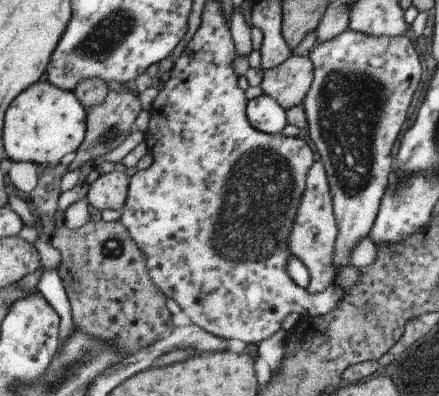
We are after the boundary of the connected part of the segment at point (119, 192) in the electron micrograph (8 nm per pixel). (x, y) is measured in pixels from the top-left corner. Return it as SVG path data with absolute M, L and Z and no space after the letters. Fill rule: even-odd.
M113 170L107 174L101 174L89 185L87 203L95 210L119 210L125 204L127 194L128 176L121 171Z

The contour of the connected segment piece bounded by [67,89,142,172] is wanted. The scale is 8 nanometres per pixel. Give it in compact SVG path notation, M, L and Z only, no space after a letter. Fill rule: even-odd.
M128 89L123 92L107 90L101 104L89 106L86 109L85 135L79 147L74 151L75 157L67 167L69 171L77 170L85 162L97 163L97 158L111 153L111 150L115 150L117 146L121 145L121 142L129 136L129 132L132 132L133 122L142 109L137 95Z

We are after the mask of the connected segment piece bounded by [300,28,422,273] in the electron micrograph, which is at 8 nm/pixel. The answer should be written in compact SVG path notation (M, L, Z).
M351 28L314 46L308 58L313 66L313 78L300 105L304 108L307 132L319 154L329 186L337 228L333 246L333 270L338 273L343 267L350 266L351 250L372 228L385 186L390 181L393 162L390 150L407 118L407 110L419 84L422 69L413 44L404 35L369 36L353 32Z

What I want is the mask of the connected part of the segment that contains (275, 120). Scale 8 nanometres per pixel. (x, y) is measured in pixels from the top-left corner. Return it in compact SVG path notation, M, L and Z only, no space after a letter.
M260 95L247 102L245 117L252 128L266 134L281 133L287 125L285 110L266 95Z

